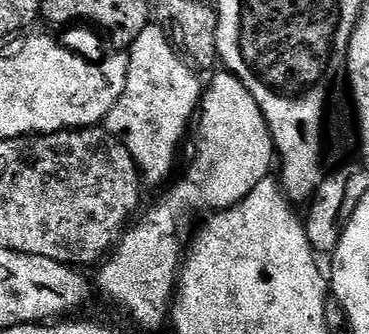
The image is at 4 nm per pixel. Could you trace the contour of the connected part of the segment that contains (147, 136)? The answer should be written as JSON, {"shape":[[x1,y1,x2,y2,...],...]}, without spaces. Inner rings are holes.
{"shape":[[148,24,145,32,137,36,137,40,129,47,129,59,127,61,127,80,125,92,117,100,117,104,107,113,105,129,133,156,135,165,144,179,151,182,166,183,172,177,171,169,175,166,175,157,179,154,179,145,187,134,187,129,192,129,193,119,201,106,201,82,200,75,189,69,179,54,171,46,171,41,158,24]]}

